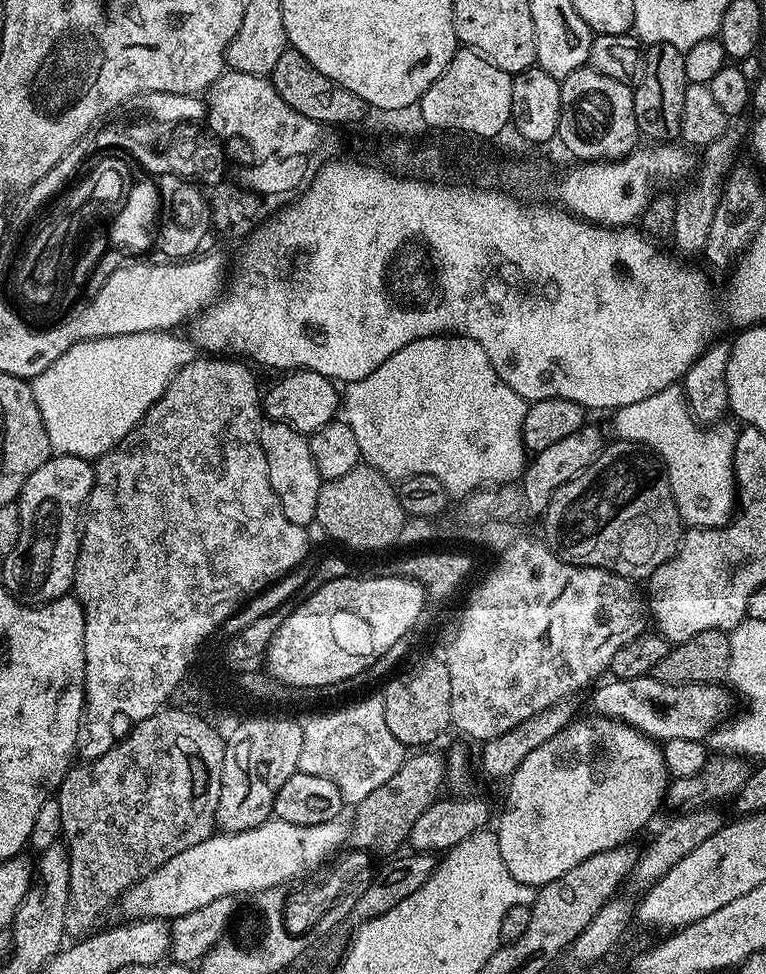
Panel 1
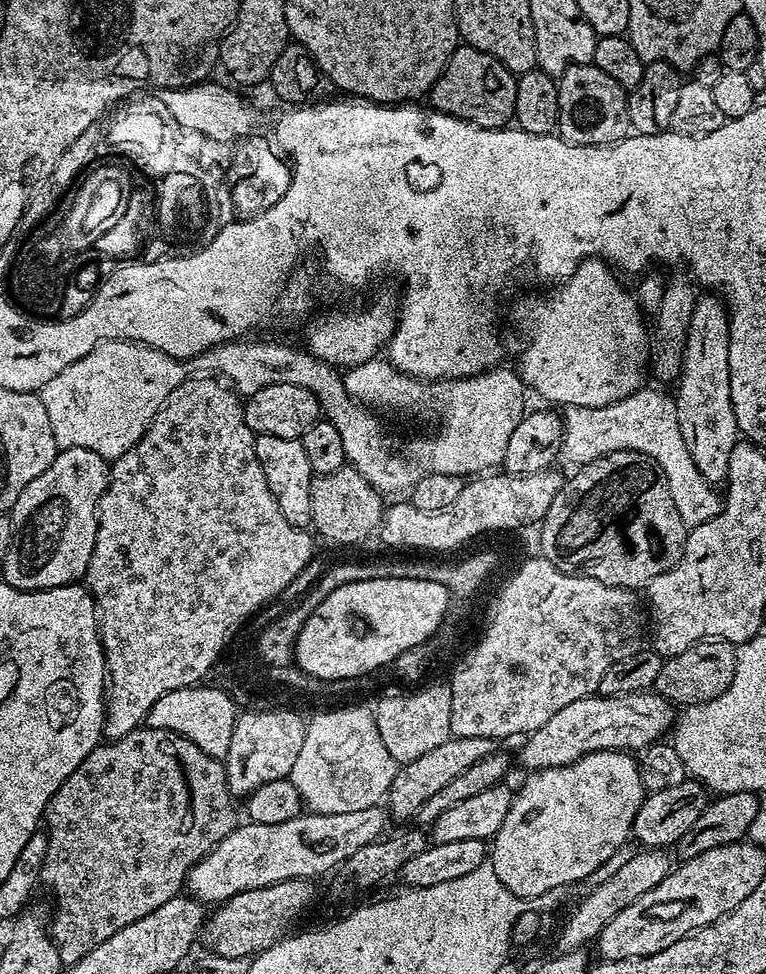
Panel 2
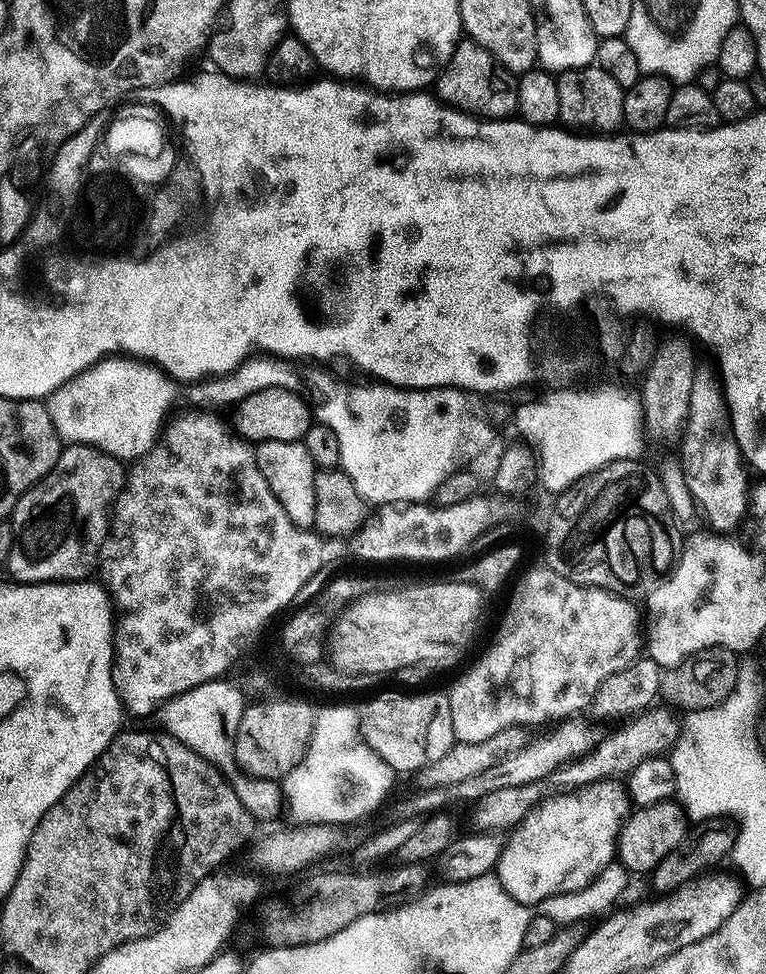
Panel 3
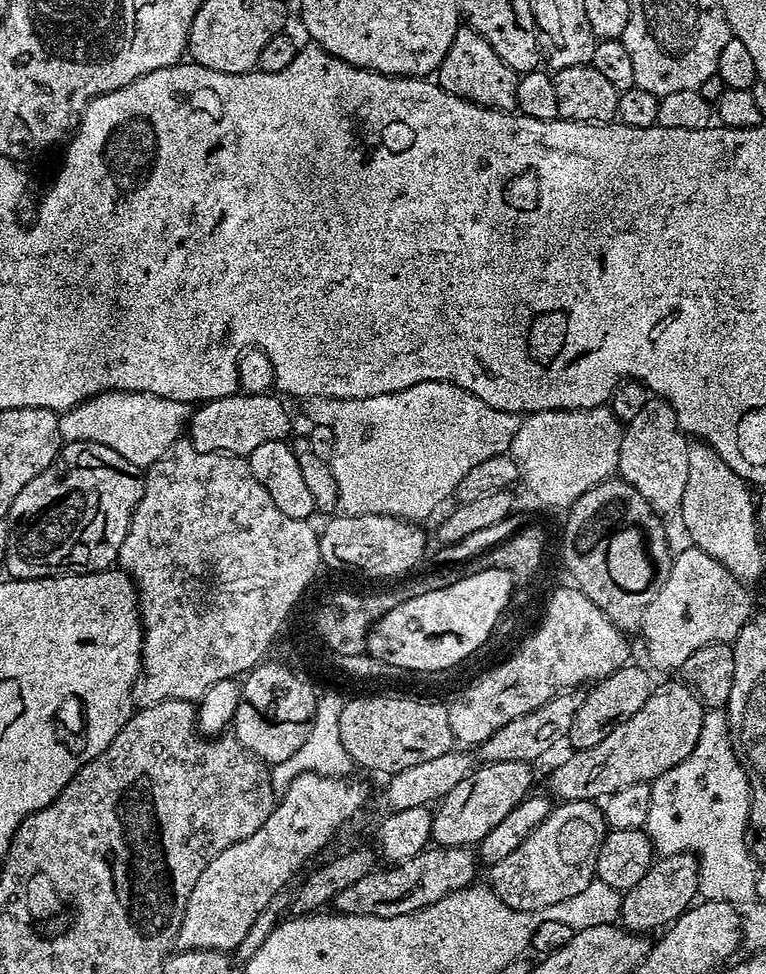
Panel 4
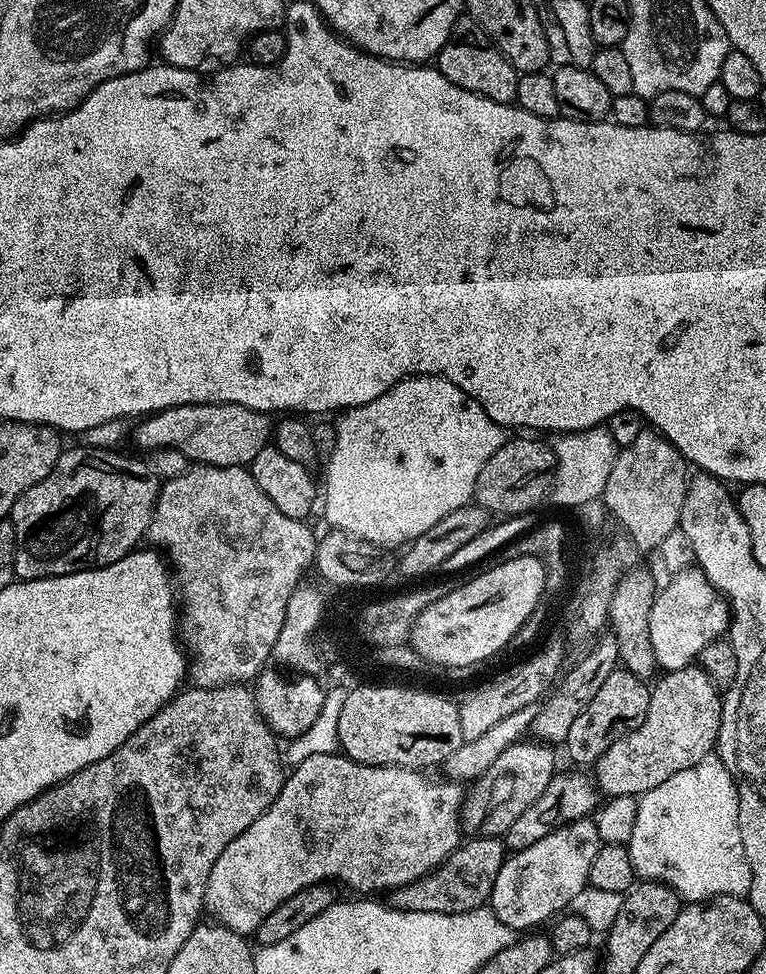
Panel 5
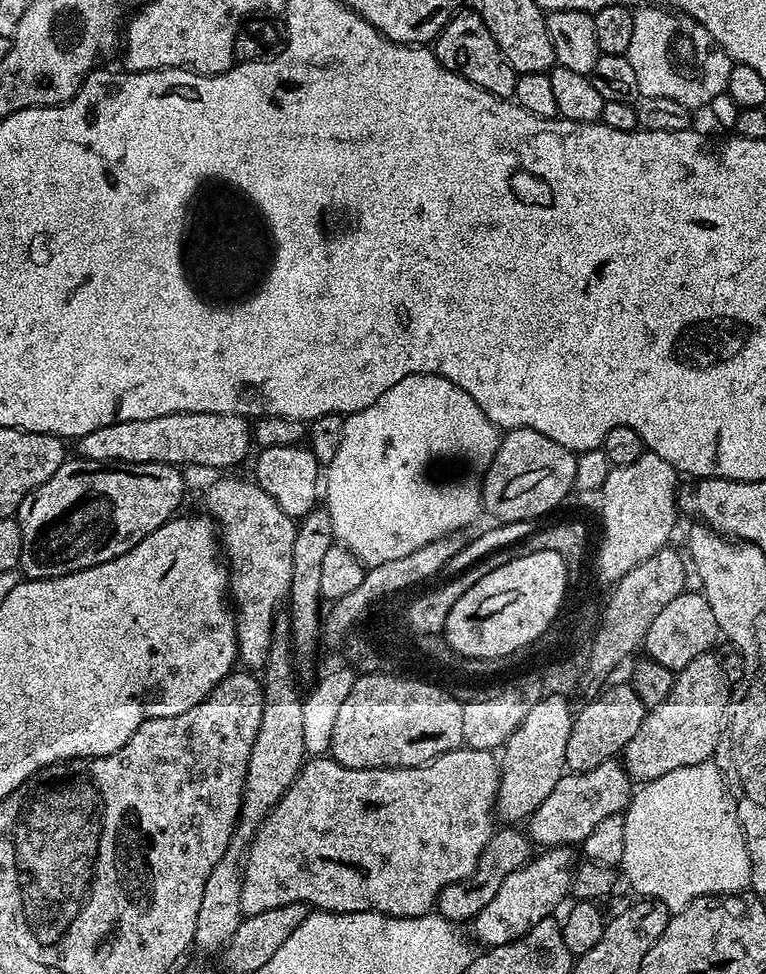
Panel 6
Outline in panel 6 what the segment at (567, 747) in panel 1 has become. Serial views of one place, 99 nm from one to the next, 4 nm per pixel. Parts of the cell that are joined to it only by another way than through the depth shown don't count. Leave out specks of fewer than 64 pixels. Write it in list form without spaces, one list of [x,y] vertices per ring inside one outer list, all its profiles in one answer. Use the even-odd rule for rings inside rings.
[[[571,847],[549,848],[533,855],[524,867],[520,868],[498,889],[494,894],[494,902],[484,907],[471,921],[470,928],[476,931],[475,939],[481,940],[488,948],[497,948],[520,940],[531,928],[538,926],[538,922],[549,919],[552,912],[564,899],[569,899],[572,890],[572,864]]]

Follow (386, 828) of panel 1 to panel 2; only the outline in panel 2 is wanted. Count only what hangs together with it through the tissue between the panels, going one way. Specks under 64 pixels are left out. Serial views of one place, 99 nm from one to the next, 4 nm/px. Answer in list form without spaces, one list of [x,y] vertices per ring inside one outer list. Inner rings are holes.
[[[452,736],[442,746],[434,746],[422,758],[411,760],[408,764],[401,764],[394,774],[394,782],[390,786],[386,797],[386,805],[391,812],[391,819],[411,821],[419,807],[428,798],[433,797],[442,786],[449,785],[460,774],[465,774],[470,766],[474,766],[480,759],[497,751],[497,741],[490,738],[470,738],[469,736]]]

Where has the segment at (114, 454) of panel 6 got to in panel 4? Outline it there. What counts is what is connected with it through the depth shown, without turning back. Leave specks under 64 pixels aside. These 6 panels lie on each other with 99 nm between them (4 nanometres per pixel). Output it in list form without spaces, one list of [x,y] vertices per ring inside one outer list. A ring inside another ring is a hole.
[[[254,392],[233,394],[203,403],[191,413],[186,432],[200,452],[230,452],[247,457],[257,446],[275,440],[288,440],[292,432],[292,416],[279,400],[279,395]]]

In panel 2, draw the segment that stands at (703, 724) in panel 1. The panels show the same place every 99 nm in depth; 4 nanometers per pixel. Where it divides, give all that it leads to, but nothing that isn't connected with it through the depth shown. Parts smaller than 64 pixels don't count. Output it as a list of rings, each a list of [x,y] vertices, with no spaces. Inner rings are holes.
[[[649,690],[647,692],[631,692],[628,695],[602,696],[593,694],[586,698],[580,698],[570,702],[558,713],[550,718],[546,726],[531,733],[526,739],[526,744],[520,752],[520,758],[529,771],[540,771],[544,768],[553,768],[558,765],[572,764],[577,758],[590,752],[600,752],[602,749],[614,749],[616,751],[640,752],[649,745],[661,741],[667,731],[673,729],[676,721],[676,708],[671,701],[661,694]]]

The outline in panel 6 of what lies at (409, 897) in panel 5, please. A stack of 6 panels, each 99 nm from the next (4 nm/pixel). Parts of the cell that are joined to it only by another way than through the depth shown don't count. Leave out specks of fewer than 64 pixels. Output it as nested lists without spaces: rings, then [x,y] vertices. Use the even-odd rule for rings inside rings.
[[[497,827],[493,831],[492,841],[484,847],[478,858],[478,866],[474,870],[474,874],[470,874],[458,884],[446,886],[446,890],[442,890],[436,899],[435,911],[445,920],[453,922],[475,920],[484,907],[490,906],[490,902],[494,902],[494,894],[498,894],[502,882],[506,882],[506,878],[510,878],[510,874],[514,874],[518,869],[524,867],[533,855],[534,845],[519,827]]]

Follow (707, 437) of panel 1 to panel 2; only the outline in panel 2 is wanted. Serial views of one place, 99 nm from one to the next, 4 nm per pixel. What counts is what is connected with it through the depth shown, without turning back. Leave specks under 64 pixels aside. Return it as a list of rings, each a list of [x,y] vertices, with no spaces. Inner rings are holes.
[[[645,386],[640,391],[628,395],[606,407],[570,407],[563,411],[564,418],[564,445],[561,448],[561,459],[575,466],[583,466],[590,461],[597,460],[609,452],[621,452],[631,450],[632,452],[646,454],[666,474],[670,486],[674,489],[678,514],[685,526],[695,526],[702,522],[710,522],[722,507],[722,496],[713,485],[709,484],[702,474],[698,474],[698,466],[694,466],[694,458],[690,458],[690,450],[686,450],[686,442],[682,442],[682,434],[678,426],[678,414],[676,413],[676,402],[671,395],[664,392],[655,392],[651,386]]]

